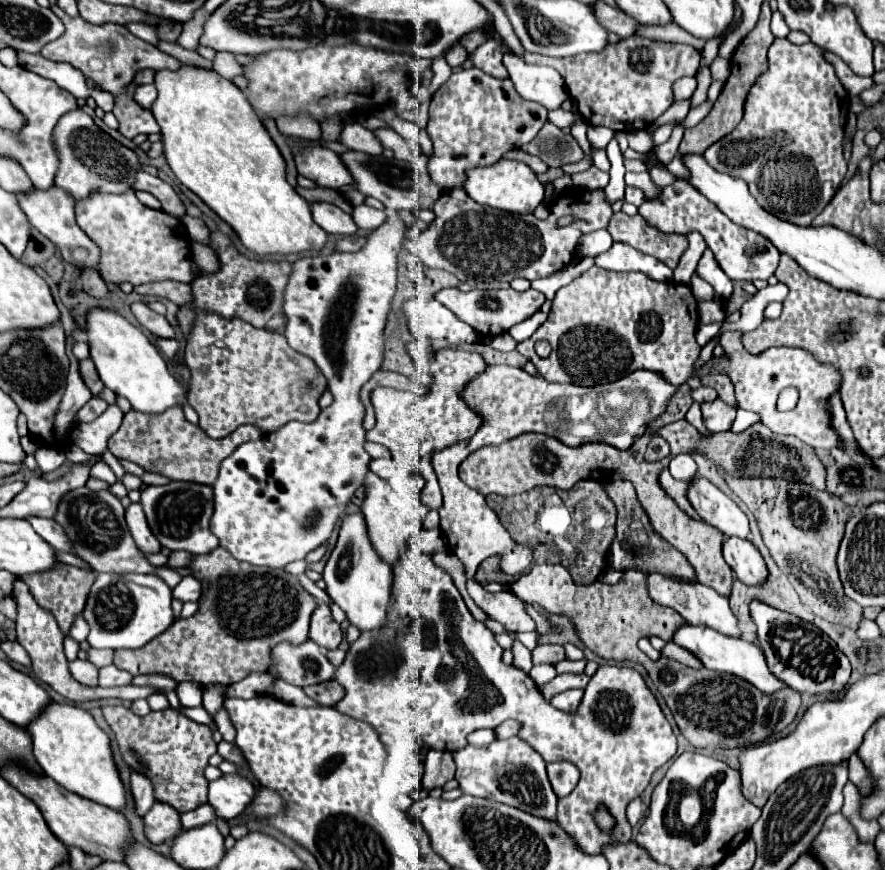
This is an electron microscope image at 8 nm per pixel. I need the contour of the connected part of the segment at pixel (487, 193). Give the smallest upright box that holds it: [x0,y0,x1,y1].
[464,158,544,214]

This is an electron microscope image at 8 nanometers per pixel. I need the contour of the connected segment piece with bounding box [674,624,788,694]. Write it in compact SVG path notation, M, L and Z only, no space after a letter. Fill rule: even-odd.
M686 624L680 630L676 630L674 642L680 644L682 648L694 652L694 656L698 656L706 668L740 676L742 680L748 680L752 686L756 686L762 694L774 694L778 690L788 688L782 680L778 680L770 672L770 668L766 664L766 656L762 652L759 642L754 644L754 642L746 642L742 638L730 638L720 632L714 632L712 628L702 628L702 626L692 626L692 624Z

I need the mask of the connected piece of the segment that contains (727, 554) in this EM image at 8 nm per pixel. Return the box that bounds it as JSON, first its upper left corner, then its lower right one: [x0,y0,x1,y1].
[722,536,768,586]

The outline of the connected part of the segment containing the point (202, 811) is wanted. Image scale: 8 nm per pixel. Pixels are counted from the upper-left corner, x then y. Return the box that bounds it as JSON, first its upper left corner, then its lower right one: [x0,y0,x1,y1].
[182,804,216,830]

